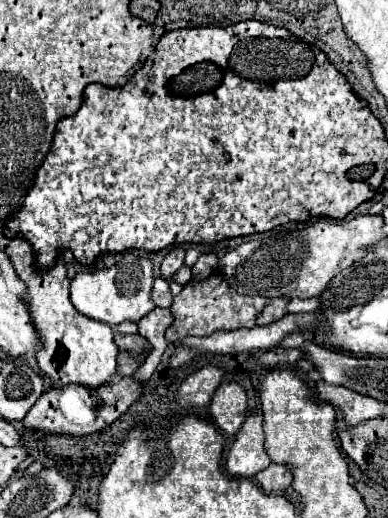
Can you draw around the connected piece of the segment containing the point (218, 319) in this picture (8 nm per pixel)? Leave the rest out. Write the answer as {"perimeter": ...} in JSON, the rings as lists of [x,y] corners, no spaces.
{"perimeter":[[[218,270],[202,280],[202,282],[188,282],[178,296],[174,296],[174,302],[170,306],[170,312],[174,316],[174,322],[166,330],[166,340],[176,342],[186,336],[210,336],[218,330],[238,330],[238,328],[252,328],[256,316],[262,312],[262,308],[268,304],[262,296],[242,296],[236,290],[228,288],[228,284],[222,280]]]}

